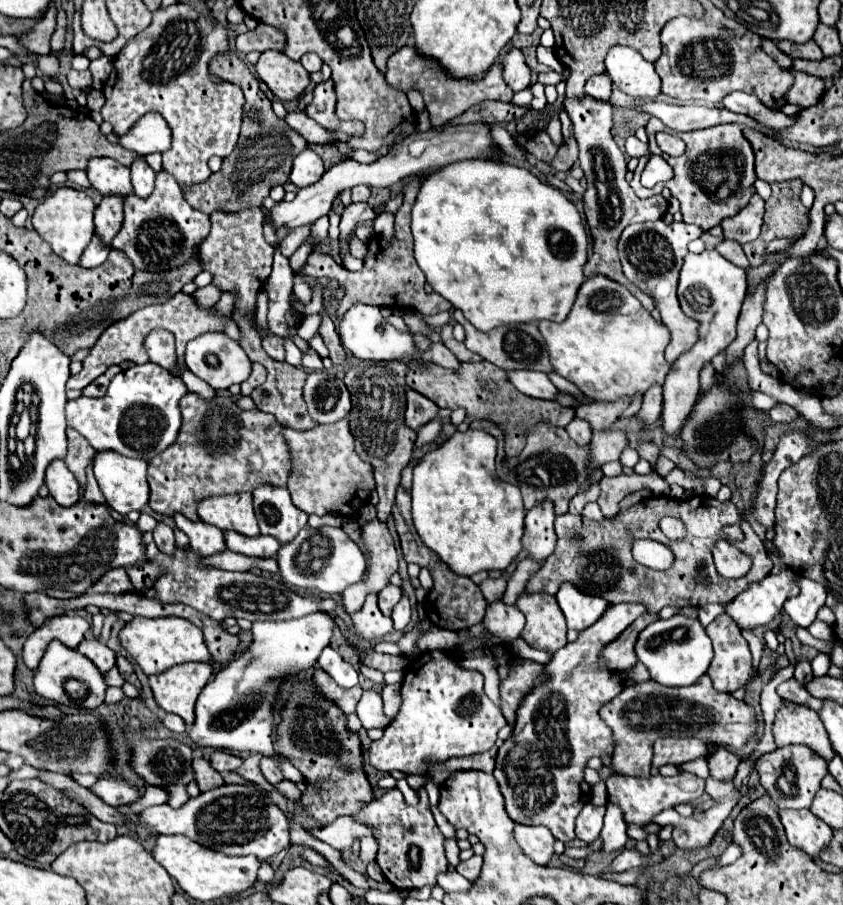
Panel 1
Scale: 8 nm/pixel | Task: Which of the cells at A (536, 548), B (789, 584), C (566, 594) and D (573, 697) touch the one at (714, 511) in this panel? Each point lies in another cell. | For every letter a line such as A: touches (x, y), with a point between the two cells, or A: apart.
A: touches (556, 538)
B: touches (748, 587)
C: touches (583, 591)
D: touches (631, 602)

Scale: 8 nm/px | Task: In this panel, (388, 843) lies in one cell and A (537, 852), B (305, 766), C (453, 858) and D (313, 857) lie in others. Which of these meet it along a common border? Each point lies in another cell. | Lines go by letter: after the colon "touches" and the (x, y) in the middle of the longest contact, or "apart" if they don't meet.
A: apart
B: touches (363, 806)
C: touches (444, 851)
D: apart

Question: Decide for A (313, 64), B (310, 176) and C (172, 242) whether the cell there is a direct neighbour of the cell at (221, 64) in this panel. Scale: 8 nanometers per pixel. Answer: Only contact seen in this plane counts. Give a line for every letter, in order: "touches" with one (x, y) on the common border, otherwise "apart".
A: apart
B: touches (292, 163)
C: touches (190, 203)

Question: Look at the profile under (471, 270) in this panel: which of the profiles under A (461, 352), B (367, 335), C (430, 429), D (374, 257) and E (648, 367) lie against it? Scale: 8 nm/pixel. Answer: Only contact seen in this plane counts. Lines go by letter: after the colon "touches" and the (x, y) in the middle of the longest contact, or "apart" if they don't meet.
A: apart
B: apart
C: apart
D: touches (412, 233)
E: touches (569, 310)

